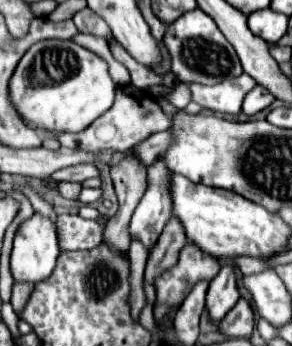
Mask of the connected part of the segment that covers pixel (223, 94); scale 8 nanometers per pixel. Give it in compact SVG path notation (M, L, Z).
M242 73L236 79L226 79L224 83L216 85L200 85L200 83L186 83L186 85L192 93L192 101L196 101L198 105L210 111L234 115L240 113L242 99L256 85L256 81L250 75Z

